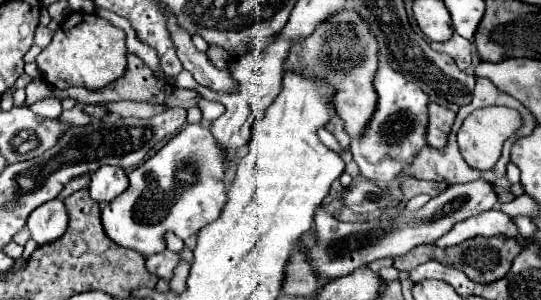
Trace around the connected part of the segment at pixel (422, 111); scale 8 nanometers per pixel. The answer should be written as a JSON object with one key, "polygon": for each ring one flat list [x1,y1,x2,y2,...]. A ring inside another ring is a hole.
{"polygon":[[380,65,374,87,378,91,376,113,362,139,352,139,350,151,360,167,362,177,376,183,388,183,398,177,402,167,406,167,414,159,414,155,426,145,424,135,428,125,428,95,416,83,406,81,398,71,388,65]]}

